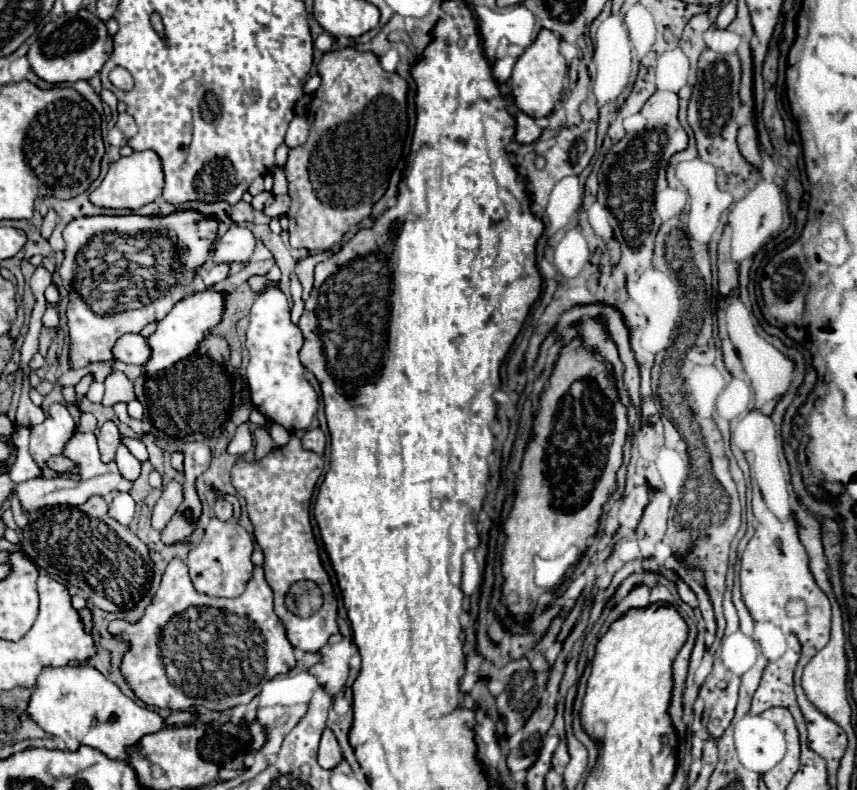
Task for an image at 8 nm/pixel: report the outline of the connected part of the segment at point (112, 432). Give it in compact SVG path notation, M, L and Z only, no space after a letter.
M104 424L96 436L98 436L98 448L102 450L102 454L114 454L114 450L120 444L118 428L114 424Z

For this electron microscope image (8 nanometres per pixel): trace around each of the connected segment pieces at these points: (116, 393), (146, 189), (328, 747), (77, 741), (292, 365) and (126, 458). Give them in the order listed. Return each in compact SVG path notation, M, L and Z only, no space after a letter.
M122 372L110 374L105 379L104 387L105 391L101 402L103 405L114 406L118 402L128 403L130 400L134 400L134 388Z
M152 150L144 152L132 152L126 158L120 158L110 164L110 170L102 184L90 192L90 202L100 208L110 208L110 210L130 210L136 212L142 206L150 204L162 194L164 188L164 172L160 166L160 158Z
M324 730L322 738L320 738L320 750L318 750L318 764L326 770L338 766L338 762L342 760L342 752L340 746L336 742L336 736L332 734L332 730Z
M88 664L60 668L46 666L36 678L26 712L46 734L64 740L68 750L86 744L112 760L126 760L128 746L134 746L146 734L166 728L164 720L154 710L138 706L124 696L114 682Z
M268 286L260 298L254 302L250 310L250 326L246 332L246 348L248 348L248 368L246 368L246 380L250 386L250 400L256 406L260 414L266 416L266 420L276 422L284 426L288 432L296 430L308 430L316 410L318 410L318 394L310 386L310 382L304 378L304 366L300 364L298 352L302 348L302 332L296 324L290 320L290 304L286 294L278 286Z
M118 448L116 452L116 462L118 462L118 468L120 468L120 474L134 482L138 476L140 476L140 462L126 450L126 448Z

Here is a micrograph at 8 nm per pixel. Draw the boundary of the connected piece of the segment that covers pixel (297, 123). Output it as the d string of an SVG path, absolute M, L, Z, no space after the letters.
M294 116L290 126L288 126L288 132L286 132L286 138L284 138L284 144L288 148L296 148L300 144L306 142L308 138L308 130L310 130L310 124L304 116Z

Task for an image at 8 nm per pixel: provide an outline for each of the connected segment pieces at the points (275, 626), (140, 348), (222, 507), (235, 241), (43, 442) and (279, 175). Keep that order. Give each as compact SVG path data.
M172 558L162 574L160 588L146 606L138 622L116 618L108 624L114 638L128 636L126 652L120 662L120 672L128 688L148 706L168 710L188 710L202 706L208 710L226 710L238 704L248 704L268 682L278 674L286 674L296 666L294 648L286 638L286 630L272 608L272 590L264 578L264 570L254 566L252 578L238 598L212 598L194 590L188 568L180 558Z
M124 334L112 348L112 356L124 364L144 364L150 358L150 348L140 334Z
M216 500L214 512L220 520L232 520L232 504L228 500Z
M232 226L218 242L216 250L212 252L212 264L232 264L232 262L246 262L254 252L256 238L248 228Z
M50 404L50 408L46 410L46 418L42 424L38 426L30 426L30 456L34 458L34 462L40 466L42 470L42 478L58 478L60 472L50 470L46 466L50 456L58 456L62 454L64 446L68 444L68 440L74 434L74 418L68 412L68 408L64 404Z
M276 168L272 171L273 175L273 188L274 195L286 194L288 192L288 181L283 169Z

